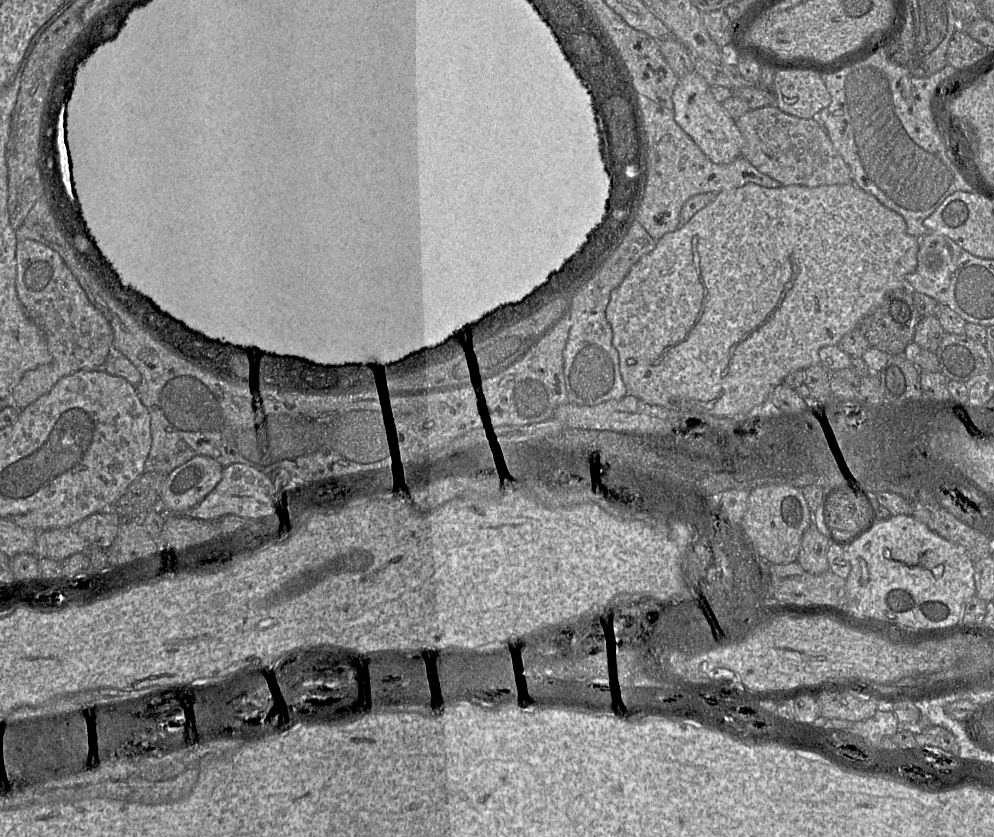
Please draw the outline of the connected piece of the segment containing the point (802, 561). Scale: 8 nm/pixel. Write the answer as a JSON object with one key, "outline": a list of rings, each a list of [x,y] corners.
{"outline":[[[811,524],[804,532],[797,563],[807,572],[821,574],[829,570],[827,551],[831,541]]]}

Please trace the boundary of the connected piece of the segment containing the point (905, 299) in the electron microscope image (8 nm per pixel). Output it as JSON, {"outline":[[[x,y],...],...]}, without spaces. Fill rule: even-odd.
{"outline":[[[904,286],[888,292],[882,302],[863,317],[857,329],[866,337],[871,347],[890,355],[903,354],[906,346],[913,341],[921,318],[914,305],[912,291]]]}

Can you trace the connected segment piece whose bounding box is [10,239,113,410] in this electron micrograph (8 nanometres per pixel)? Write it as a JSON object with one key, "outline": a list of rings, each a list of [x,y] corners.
{"outline":[[[34,240],[17,241],[16,270],[18,299],[27,316],[42,331],[48,351],[52,357],[49,364],[27,371],[13,387],[10,403],[13,403],[16,408],[21,410],[35,402],[42,395],[50,392],[52,387],[63,377],[80,370],[102,369],[106,360],[113,354],[113,331],[102,313],[90,303],[79,282],[56,251]]]}

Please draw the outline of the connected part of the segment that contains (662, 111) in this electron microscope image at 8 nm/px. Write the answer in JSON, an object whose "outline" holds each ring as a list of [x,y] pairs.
{"outline":[[[638,94],[638,105],[642,113],[648,143],[648,176],[643,200],[637,210],[637,221],[656,241],[677,230],[681,211],[693,196],[703,193],[720,193],[755,183],[767,188],[779,188],[782,184],[760,172],[742,156],[729,164],[712,162],[676,123],[674,109],[660,106],[650,98]]]}

